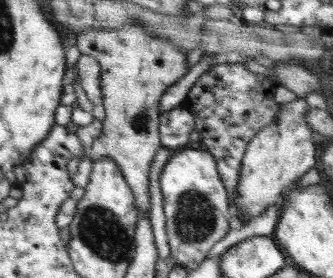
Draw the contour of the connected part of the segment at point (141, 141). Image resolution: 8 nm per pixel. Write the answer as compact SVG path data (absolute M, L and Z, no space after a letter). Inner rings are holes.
M141 23L118 29L86 29L77 34L76 47L80 53L91 55L99 61L99 80L105 107L101 134L92 143L87 157L92 161L112 158L133 189L137 210L149 212L148 175L161 139L158 135L158 119L161 119L162 113L159 101L171 85L188 73L187 52L173 41L158 37L152 29L145 29Z

